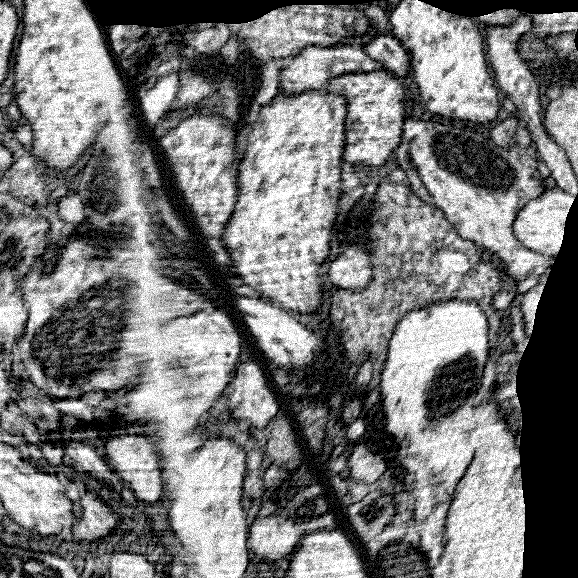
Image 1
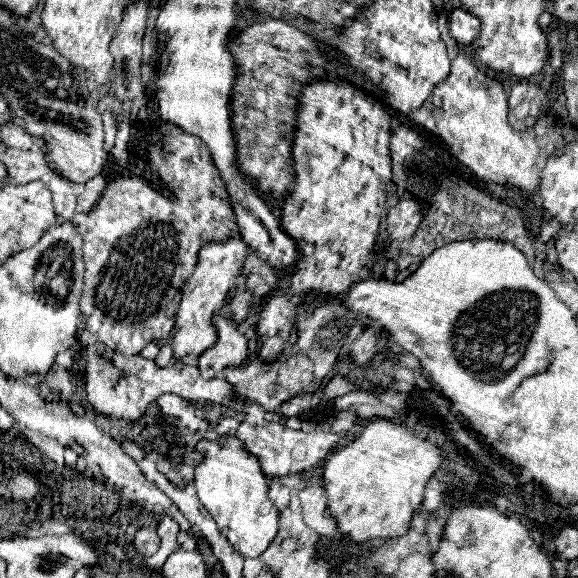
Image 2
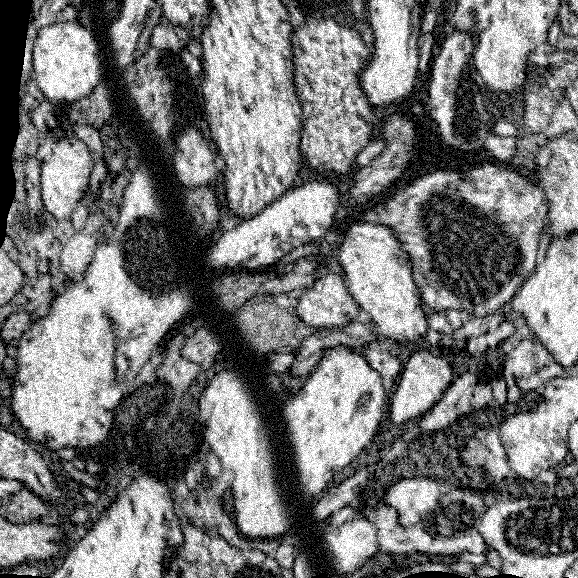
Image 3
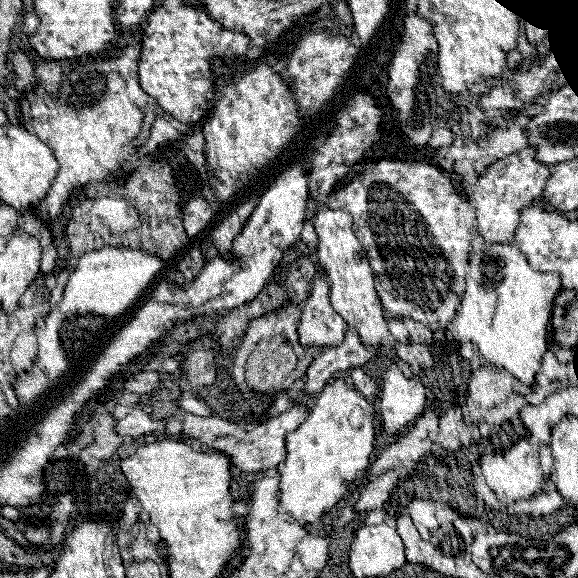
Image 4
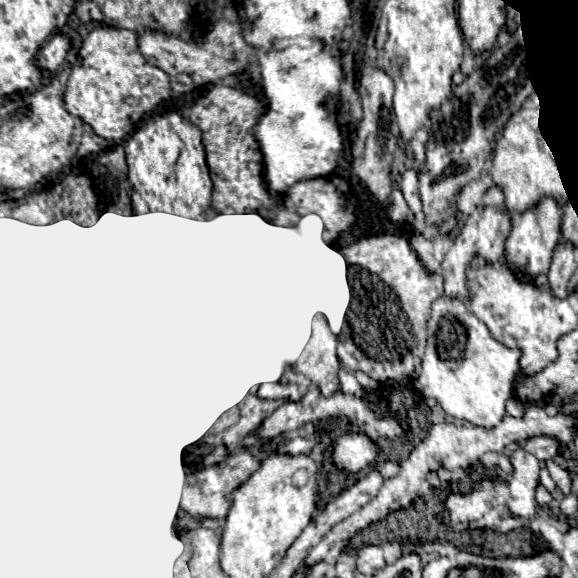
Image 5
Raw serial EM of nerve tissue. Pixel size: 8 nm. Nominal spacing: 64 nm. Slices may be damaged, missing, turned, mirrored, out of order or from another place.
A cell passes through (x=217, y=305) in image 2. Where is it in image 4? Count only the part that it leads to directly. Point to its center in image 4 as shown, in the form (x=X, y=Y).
(x=352, y=289)

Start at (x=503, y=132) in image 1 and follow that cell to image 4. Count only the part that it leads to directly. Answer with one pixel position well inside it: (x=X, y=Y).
(x=48, y=75)

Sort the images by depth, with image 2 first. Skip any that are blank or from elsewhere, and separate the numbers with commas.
2, 5, 4, 3, 1

